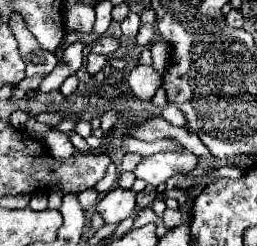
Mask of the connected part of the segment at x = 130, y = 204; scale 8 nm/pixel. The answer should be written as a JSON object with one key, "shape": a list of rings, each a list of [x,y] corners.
{"shape":[[[121,187],[111,189],[103,195],[103,199],[97,203],[97,213],[105,219],[105,223],[121,223],[129,215],[133,215],[135,209],[135,191],[125,191]]]}

